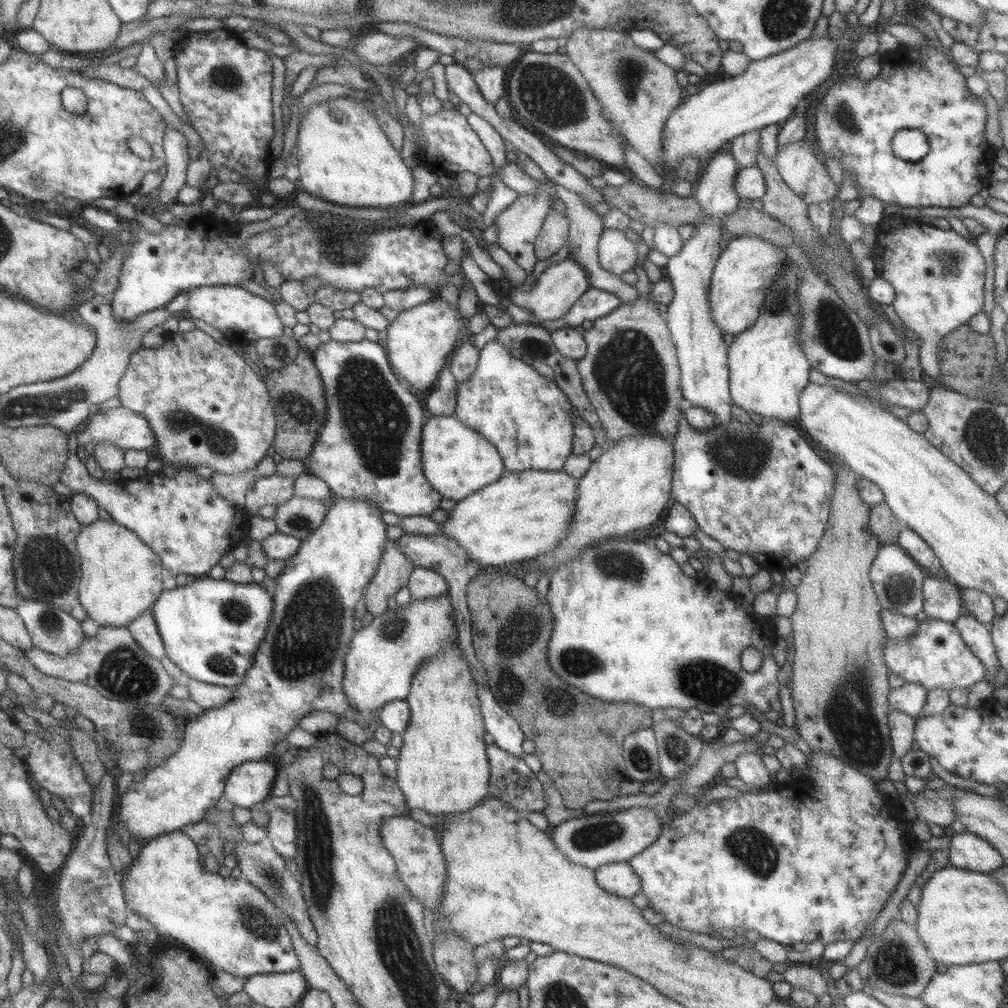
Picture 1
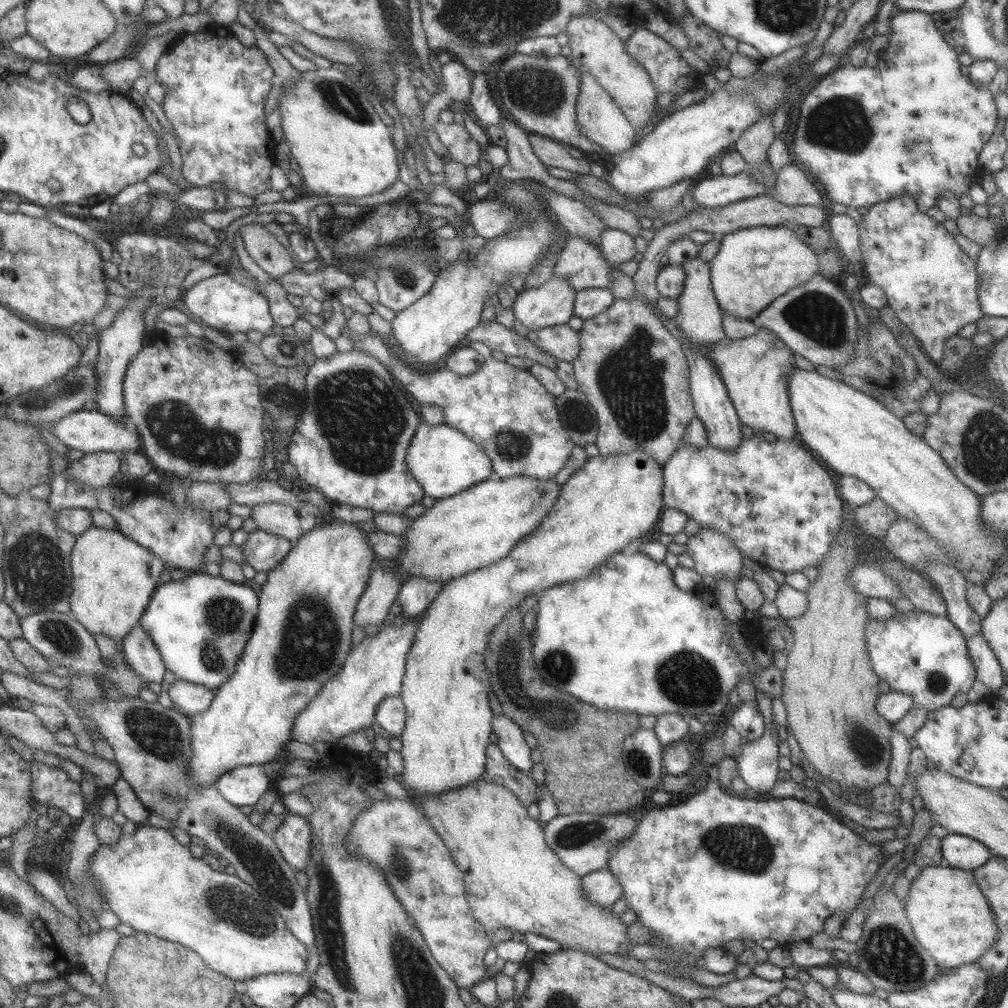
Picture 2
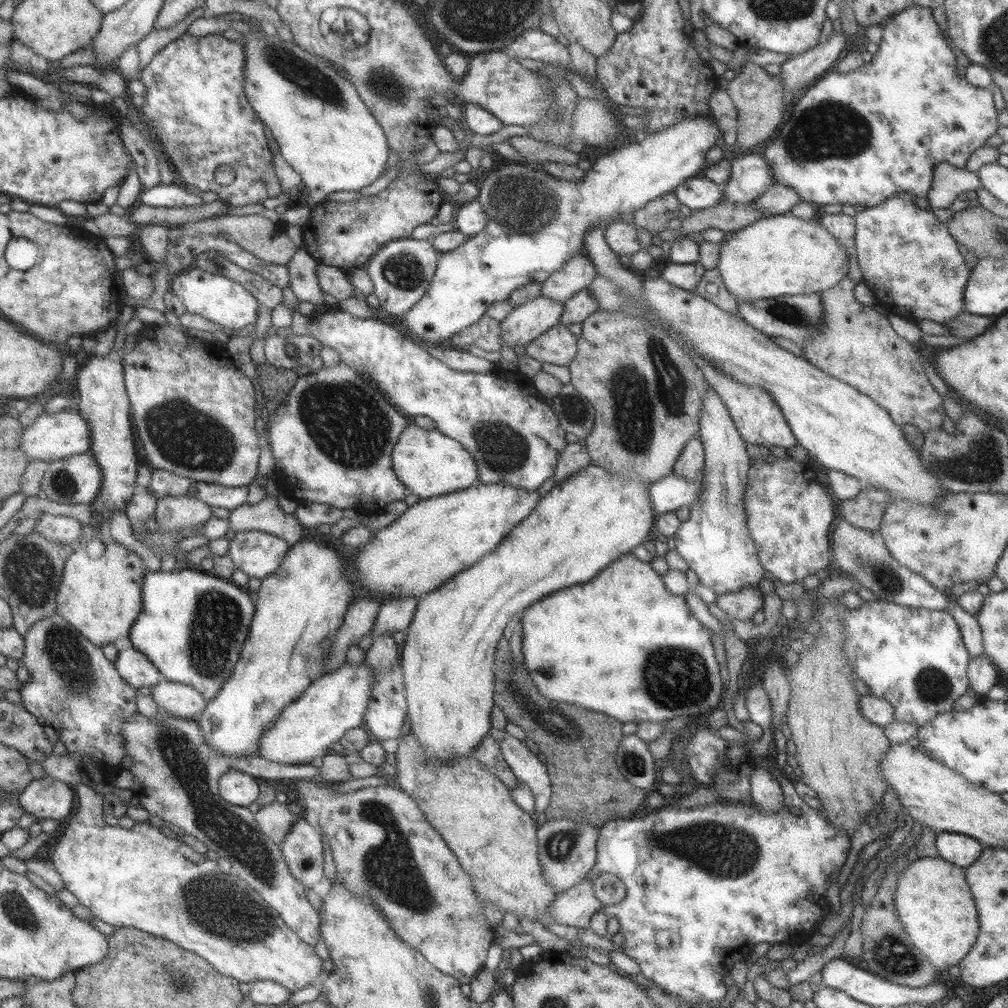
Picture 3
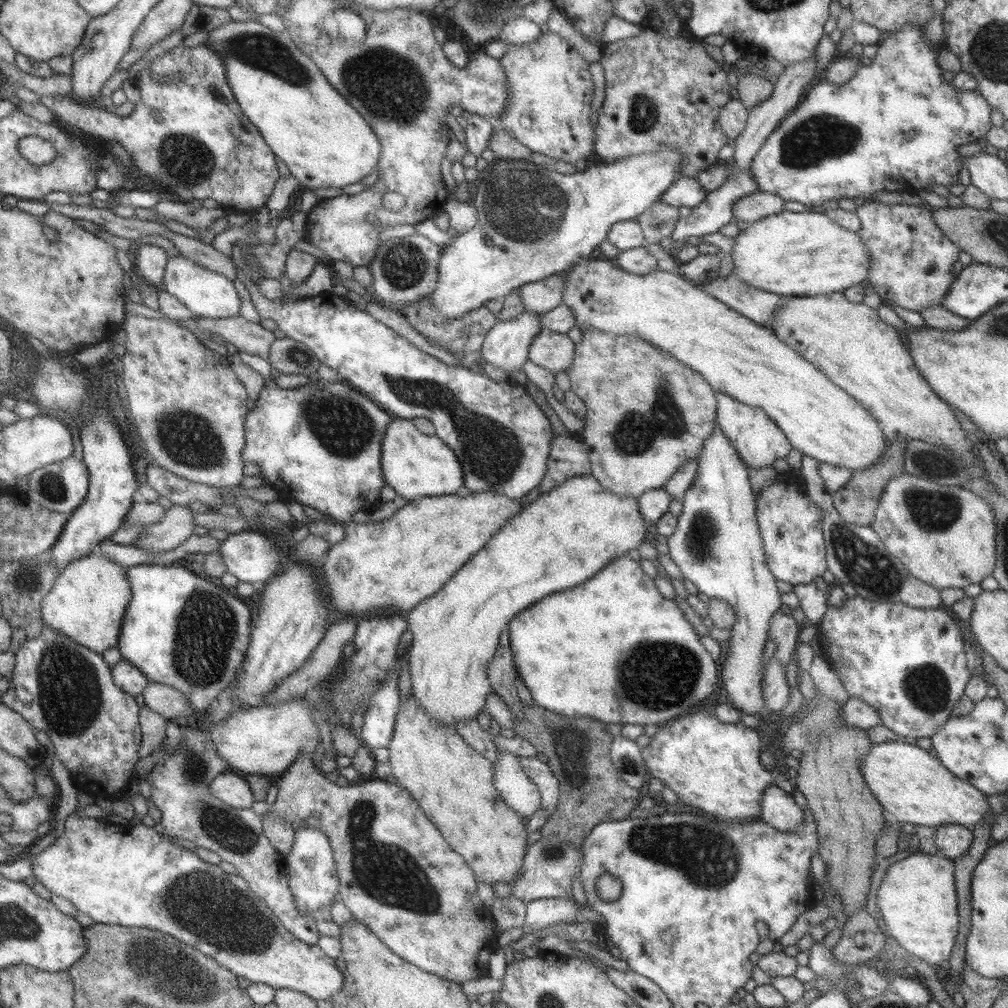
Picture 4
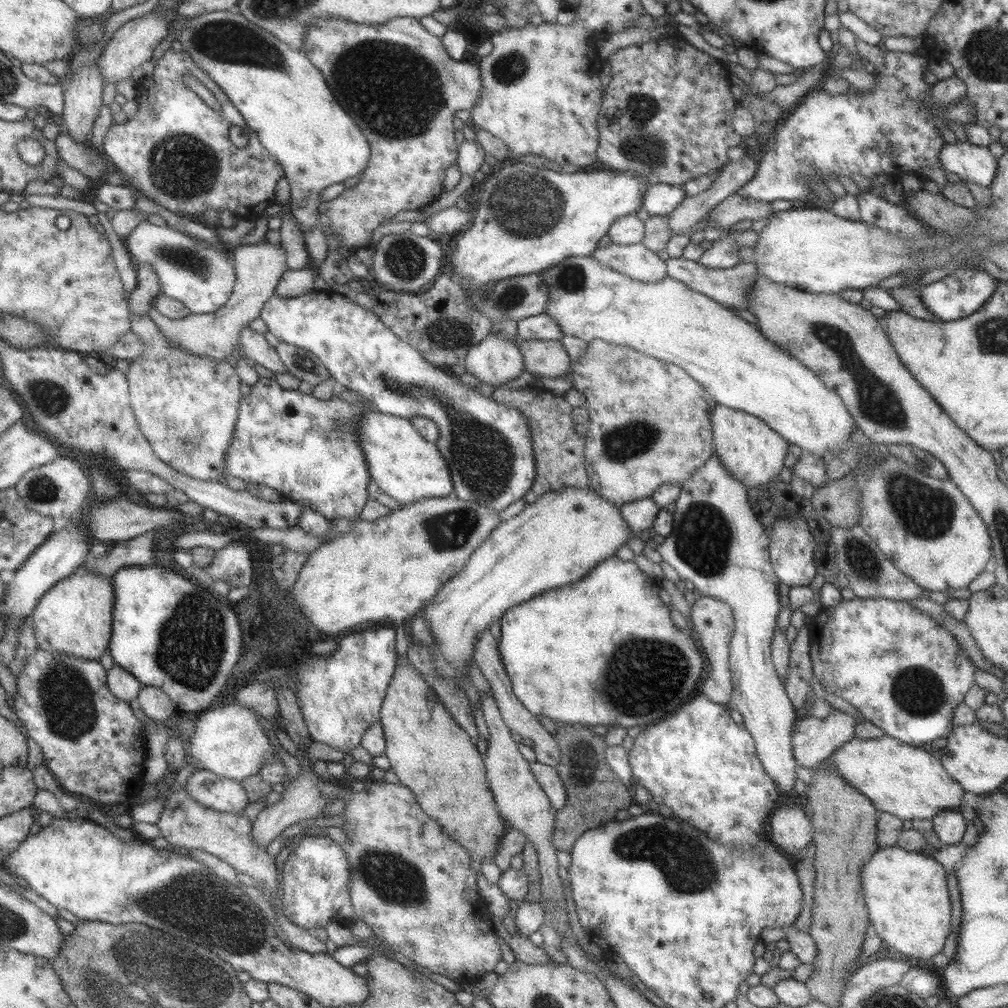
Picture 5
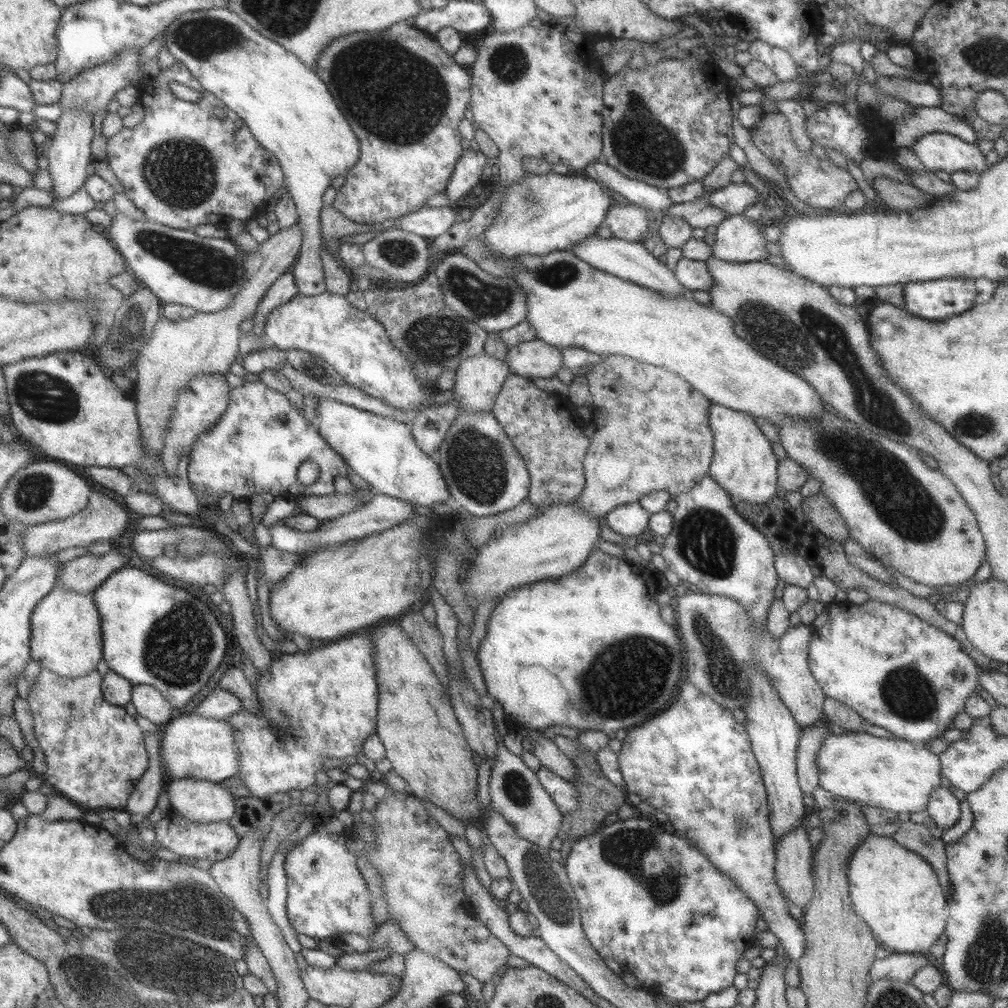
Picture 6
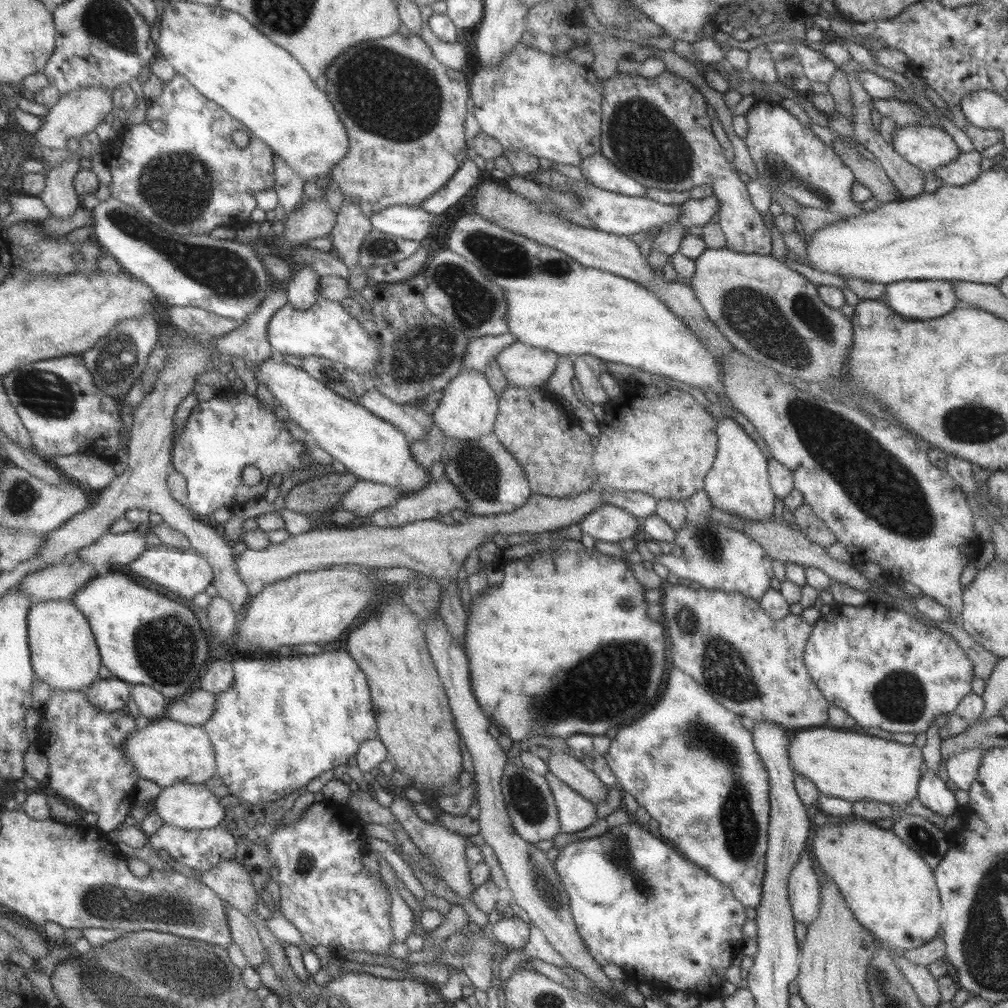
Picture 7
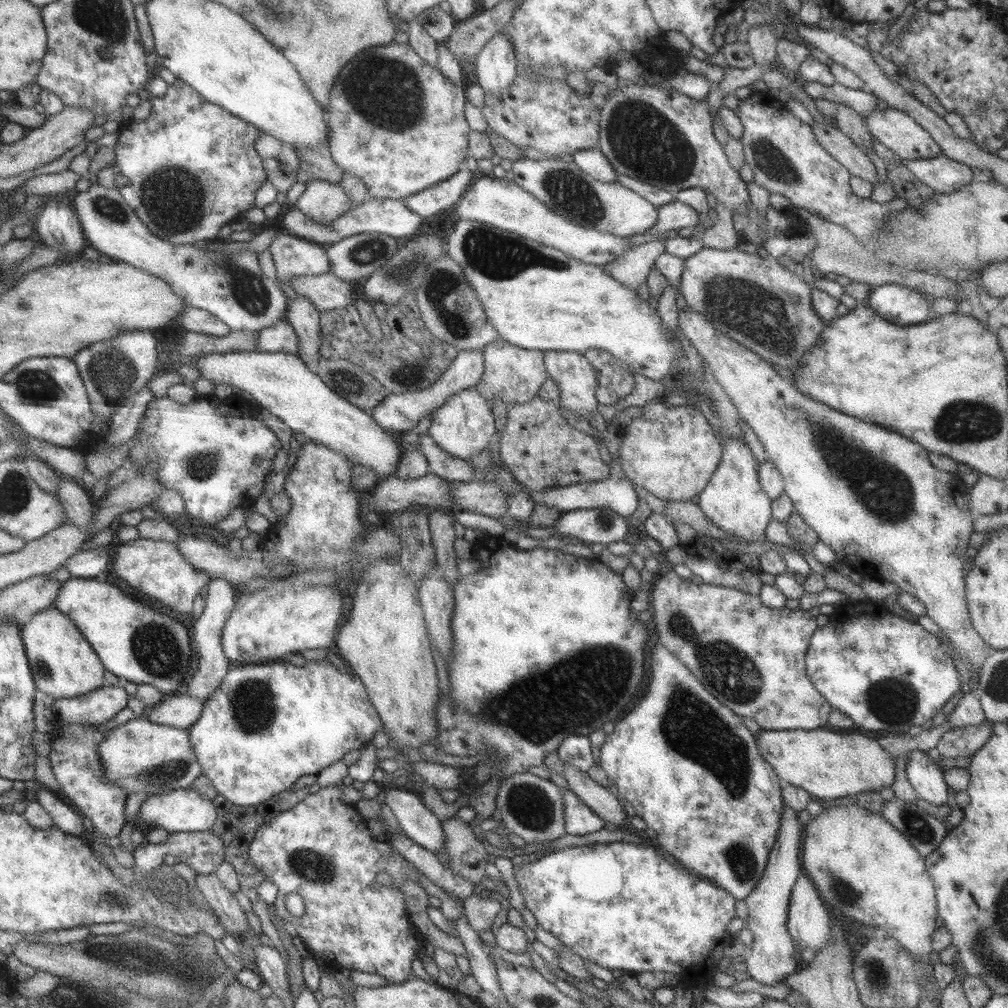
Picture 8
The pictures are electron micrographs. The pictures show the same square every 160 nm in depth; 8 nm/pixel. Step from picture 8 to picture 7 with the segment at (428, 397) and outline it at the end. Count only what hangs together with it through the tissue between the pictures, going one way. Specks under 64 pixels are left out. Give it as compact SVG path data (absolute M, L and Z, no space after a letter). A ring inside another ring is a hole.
M508 332L499 336L481 336L470 339L466 344L466 351L462 358L461 372L477 371L477 373L483 373L485 365L496 357L501 349L513 341L515 341L513 335Z

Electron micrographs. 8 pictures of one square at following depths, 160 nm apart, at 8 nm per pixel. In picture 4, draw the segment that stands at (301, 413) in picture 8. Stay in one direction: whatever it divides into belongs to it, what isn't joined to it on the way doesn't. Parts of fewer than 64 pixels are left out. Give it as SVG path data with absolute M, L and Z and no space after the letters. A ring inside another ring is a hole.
M392 417L380 442L380 468L386 484L408 501L458 493L463 475L453 451L436 435L421 434L412 419Z

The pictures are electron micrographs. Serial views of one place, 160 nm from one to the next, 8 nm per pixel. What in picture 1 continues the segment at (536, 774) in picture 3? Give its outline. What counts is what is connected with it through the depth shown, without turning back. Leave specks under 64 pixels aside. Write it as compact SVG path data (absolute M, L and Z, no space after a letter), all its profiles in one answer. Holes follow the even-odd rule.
M476 684L476 693L483 718L484 733L493 738L493 744L513 757L523 757L521 743L525 739L521 726L495 700L495 695Z

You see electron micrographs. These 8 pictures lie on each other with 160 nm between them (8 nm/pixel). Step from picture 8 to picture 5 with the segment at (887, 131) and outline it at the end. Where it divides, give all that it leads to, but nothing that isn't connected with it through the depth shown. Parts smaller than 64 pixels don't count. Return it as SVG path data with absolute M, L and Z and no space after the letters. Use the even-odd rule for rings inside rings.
M955 141L953 143L943 143L943 146L938 152L938 164L945 173L953 173L957 175L961 180L968 180L975 184L982 184L983 186L990 185L990 182L994 179L996 168L996 158L990 153L989 149L984 146L979 146L969 142Z

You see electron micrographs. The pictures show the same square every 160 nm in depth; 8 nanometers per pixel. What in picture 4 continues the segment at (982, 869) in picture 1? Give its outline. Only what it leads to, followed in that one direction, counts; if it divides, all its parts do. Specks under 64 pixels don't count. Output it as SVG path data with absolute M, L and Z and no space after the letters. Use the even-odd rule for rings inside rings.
M942 824L935 829L934 841L938 854L956 860L967 852L972 843L972 830L960 824Z

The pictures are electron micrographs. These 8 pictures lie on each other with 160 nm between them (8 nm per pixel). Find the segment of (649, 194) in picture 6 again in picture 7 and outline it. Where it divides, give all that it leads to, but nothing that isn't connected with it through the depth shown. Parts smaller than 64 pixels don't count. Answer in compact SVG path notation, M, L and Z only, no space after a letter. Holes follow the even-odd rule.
M600 152L582 158L578 167L588 182L603 190L627 196L644 197L645 186L623 174Z

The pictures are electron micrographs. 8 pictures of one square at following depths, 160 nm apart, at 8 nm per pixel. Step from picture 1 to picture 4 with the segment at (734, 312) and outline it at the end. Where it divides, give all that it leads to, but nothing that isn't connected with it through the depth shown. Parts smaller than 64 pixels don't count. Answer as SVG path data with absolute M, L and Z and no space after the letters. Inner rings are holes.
M785 209L749 224L739 235L730 252L733 274L747 286L785 297L807 297L842 292L860 285L867 277L867 252L859 242L858 232L839 226L825 213L791 212Z

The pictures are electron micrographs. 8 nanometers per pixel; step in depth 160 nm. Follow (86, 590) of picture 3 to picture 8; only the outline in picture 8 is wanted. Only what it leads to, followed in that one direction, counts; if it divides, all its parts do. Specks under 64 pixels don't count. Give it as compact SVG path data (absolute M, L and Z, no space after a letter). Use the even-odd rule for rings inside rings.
M48 607L34 614L19 631L37 691L49 698L73 698L106 684L101 661L66 614Z

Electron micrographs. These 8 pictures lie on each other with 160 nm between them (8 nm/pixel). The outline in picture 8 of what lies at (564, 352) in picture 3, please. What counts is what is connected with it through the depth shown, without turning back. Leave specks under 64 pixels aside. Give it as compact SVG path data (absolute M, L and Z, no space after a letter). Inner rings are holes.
M497 338L482 347L482 355L484 369L474 389L486 398L490 407L492 398L498 398L506 406L529 402L547 379L540 350L525 350Z

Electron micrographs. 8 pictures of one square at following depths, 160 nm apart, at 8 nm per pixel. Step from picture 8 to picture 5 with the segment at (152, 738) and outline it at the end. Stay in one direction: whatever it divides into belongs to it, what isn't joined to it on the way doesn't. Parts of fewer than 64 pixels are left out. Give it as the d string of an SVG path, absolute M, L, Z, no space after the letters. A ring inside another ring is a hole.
M238 704L200 711L192 729L193 735L188 740L191 761L199 763L199 769L208 770L220 778L240 783L249 776L257 775L261 764L265 764L267 758L276 756L255 713Z

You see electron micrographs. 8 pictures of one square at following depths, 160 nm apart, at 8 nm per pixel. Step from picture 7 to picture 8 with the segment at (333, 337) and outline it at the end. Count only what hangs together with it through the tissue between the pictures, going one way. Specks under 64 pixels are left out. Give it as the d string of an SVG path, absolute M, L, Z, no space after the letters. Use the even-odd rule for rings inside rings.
M285 318L273 326L265 326L259 329L254 340L254 350L259 352L285 351L295 355L297 349L298 338Z

